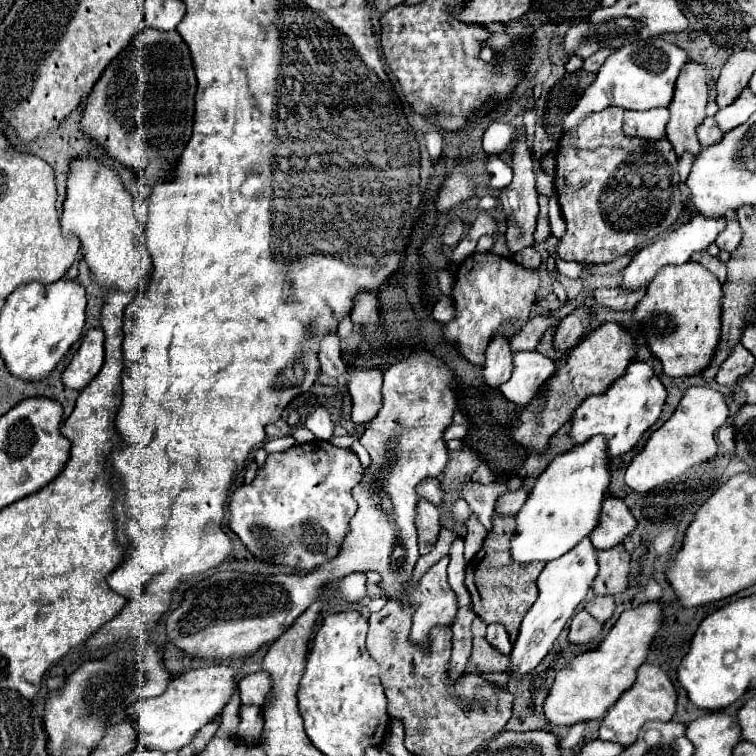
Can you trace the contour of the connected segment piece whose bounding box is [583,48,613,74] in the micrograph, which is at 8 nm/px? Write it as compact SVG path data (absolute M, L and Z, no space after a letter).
M605 48L605 50L595 52L595 54L593 54L593 56L589 56L587 60L583 60L583 70L585 70L585 72L593 72L593 74L595 74L595 72L597 72L597 68L605 62L605 58L607 58L611 52L613 52L613 50L607 50L607 48Z

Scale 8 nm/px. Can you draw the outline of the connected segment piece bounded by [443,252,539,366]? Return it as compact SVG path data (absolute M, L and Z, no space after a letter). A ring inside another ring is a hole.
M487 252L471 254L461 264L461 274L453 284L453 308L455 316L451 322L443 324L445 338L457 346L459 354L475 364L485 364L485 348L499 330L503 322L529 318L531 306L535 302L535 290L539 288L537 270L527 270L513 262L511 258Z

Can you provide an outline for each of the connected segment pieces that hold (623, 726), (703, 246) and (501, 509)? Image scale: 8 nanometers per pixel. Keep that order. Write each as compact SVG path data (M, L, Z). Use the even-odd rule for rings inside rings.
M643 664L637 670L637 678L629 690L621 694L621 698L615 702L615 706L607 712L607 716L601 722L599 728L599 738L617 742L621 746L631 746L637 740L639 728L649 722L649 720L659 720L667 722L675 714L675 702L677 702L677 692L667 674L651 664Z
M701 214L693 216L689 222L685 222L681 228L673 230L671 234L667 234L665 238L645 246L641 252L637 252L631 262L621 270L621 288L623 290L629 290L629 292L635 292L639 288L643 288L647 282L653 280L653 276L657 274L657 270L665 264L683 264L689 260L689 256L697 250L707 250L707 246L711 242L715 242L717 234L725 228L725 218L721 220L705 220Z
M515 490L515 492L507 492L507 494L499 496L495 502L495 514L499 514L499 516L517 514L521 504L525 502L525 496L527 496L527 490Z

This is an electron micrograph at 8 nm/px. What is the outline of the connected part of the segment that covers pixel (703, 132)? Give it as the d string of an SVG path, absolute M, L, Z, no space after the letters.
M705 118L705 122L697 126L697 138L699 138L701 148L715 144L717 140L721 140L721 136L723 132L717 128L717 124L713 124L713 118Z

